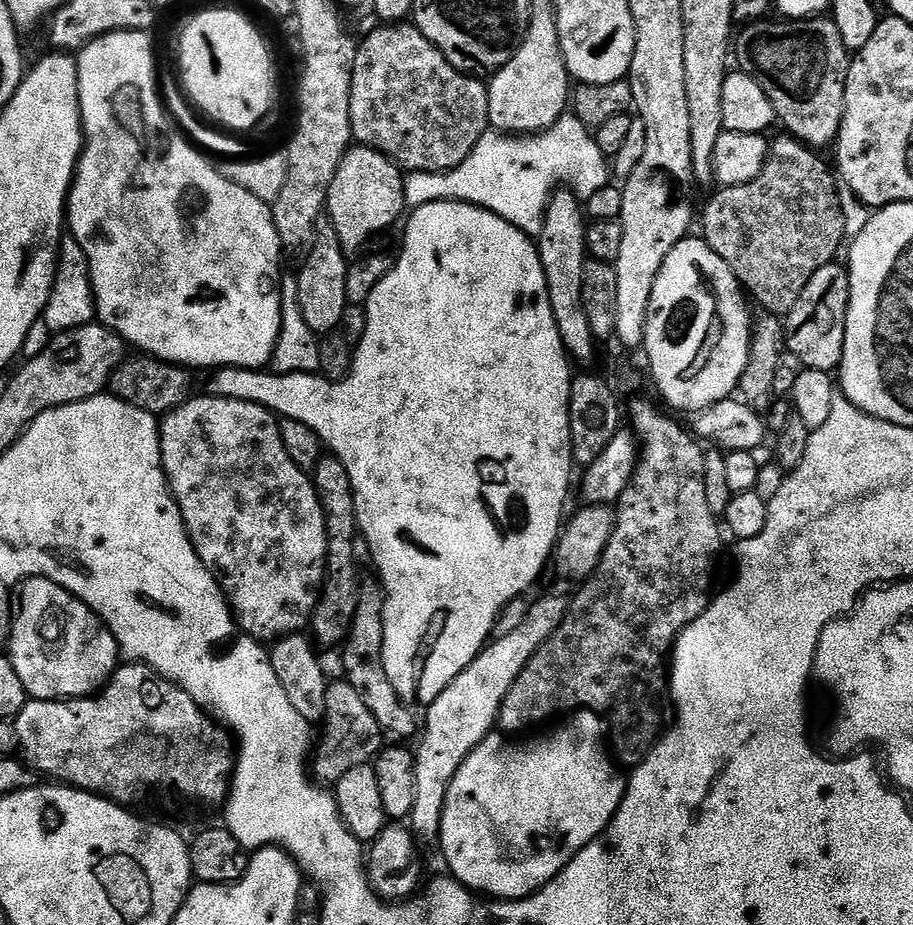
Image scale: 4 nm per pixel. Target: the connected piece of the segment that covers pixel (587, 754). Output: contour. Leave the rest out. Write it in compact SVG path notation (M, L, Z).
M580 710L571 718L565 719L564 722L565 724L557 732L552 732L549 736L540 736L537 740L530 741L529 744L515 744L512 741L515 739L504 734L487 736L470 753L466 762L462 762L458 774L454 774L454 778L450 782L450 790L446 794L446 806L440 823L438 845L440 844L441 850L444 851L444 860L448 863L449 870L452 871L449 873L473 893L483 894L492 900L525 900L526 897L533 896L538 889L550 883L591 840L603 837L604 831L608 829L608 823L614 818L624 797L626 780L623 775L620 777L616 773L615 766L608 761L608 756L604 753L606 725L603 719L597 712Z

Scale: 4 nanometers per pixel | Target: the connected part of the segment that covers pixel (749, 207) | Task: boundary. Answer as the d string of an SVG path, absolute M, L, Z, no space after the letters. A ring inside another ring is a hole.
M783 135L771 141L768 161L758 178L745 184L735 184L732 188L720 188L709 198L704 208L702 232L710 250L714 250L714 254L730 266L741 289L753 301L756 299L765 313L781 318L794 310L794 302L802 298L802 290L806 290L806 282L810 282L812 275L822 270L822 266L833 263L838 246L846 243L844 211L840 205L841 189L833 169L829 165L828 169L808 145L801 144L791 135Z

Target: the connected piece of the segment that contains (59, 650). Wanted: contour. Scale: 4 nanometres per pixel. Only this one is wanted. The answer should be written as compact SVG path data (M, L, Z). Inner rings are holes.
M30 576L20 590L10 633L10 659L29 697L75 700L99 693L121 659L112 631L77 596L52 580Z

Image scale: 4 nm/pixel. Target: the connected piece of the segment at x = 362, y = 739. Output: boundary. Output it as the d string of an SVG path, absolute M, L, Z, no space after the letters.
M346 682L339 683L329 683L326 690L326 714L322 721L324 737L321 740L319 737L310 756L311 775L315 783L321 786L335 786L349 770L354 770L354 766L375 761L386 744L386 734L380 729L378 718L370 714L358 690Z

